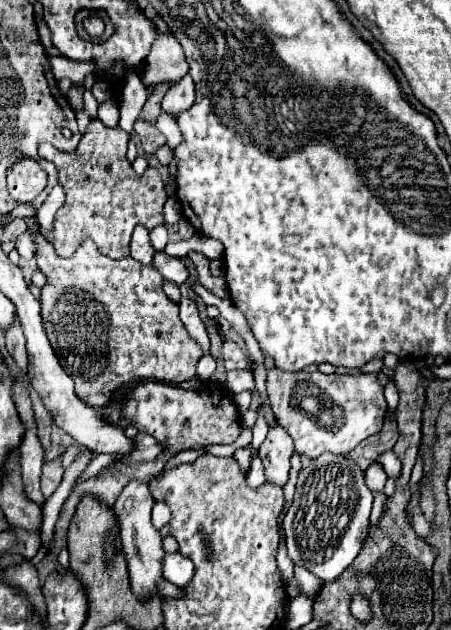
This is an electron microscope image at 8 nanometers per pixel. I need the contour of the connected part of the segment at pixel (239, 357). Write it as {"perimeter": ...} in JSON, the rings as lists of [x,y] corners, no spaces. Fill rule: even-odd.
{"perimeter":[[[225,339],[221,345],[221,353],[223,353],[223,365],[227,371],[229,369],[247,369],[247,355],[235,341]]]}

